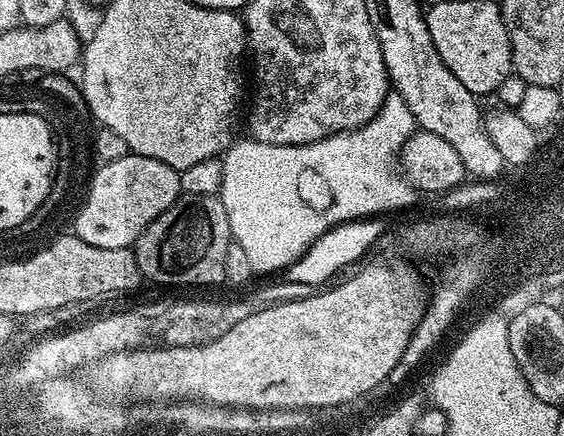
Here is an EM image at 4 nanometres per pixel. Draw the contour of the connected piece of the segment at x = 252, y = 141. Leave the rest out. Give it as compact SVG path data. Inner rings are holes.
M391 93L376 117L354 131L341 131L308 145L268 145L253 137L239 138L231 143L221 156L223 185L220 198L232 224L233 242L244 249L252 269L259 276L270 275L273 271L285 272L325 231L341 223L382 217L385 211L398 211L408 206L416 191L405 174L396 169L396 157L401 156L402 147L415 130L416 124L408 105L404 105L404 97Z

